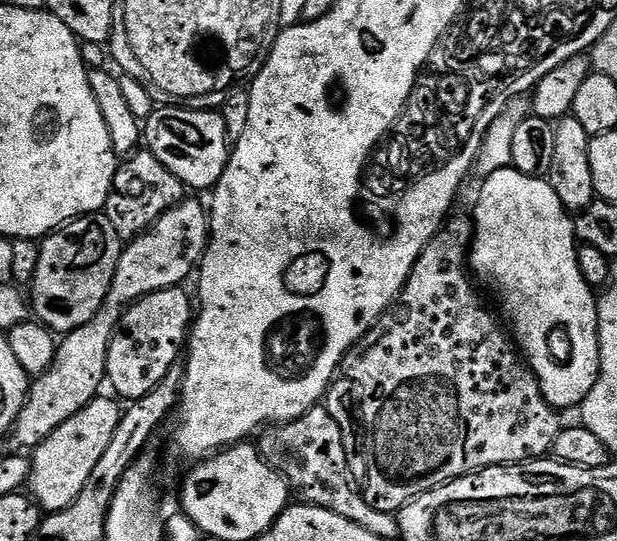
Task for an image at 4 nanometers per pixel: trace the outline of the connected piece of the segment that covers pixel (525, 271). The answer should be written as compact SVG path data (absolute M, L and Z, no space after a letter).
M515 168L492 172L481 183L478 207L472 213L474 240L470 243L468 266L479 283L487 282L498 293L501 317L512 331L513 341L534 371L544 400L559 412L581 407L592 392L600 372L598 347L598 304L595 291L584 280L578 263L579 243L566 205L556 196L545 177L522 174Z

